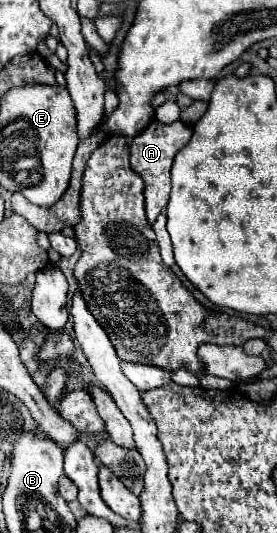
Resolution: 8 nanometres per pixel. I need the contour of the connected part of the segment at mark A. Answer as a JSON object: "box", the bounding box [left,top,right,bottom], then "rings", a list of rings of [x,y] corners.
{"box":[131,120,191,224],"rings":[[[153,120],[139,136],[133,138],[131,142],[131,168],[143,178],[145,182],[145,212],[149,224],[155,222],[157,214],[165,208],[169,200],[169,190],[171,190],[171,164],[175,154],[191,140],[191,126],[183,122],[173,122],[173,124],[163,124],[159,120]]]}

